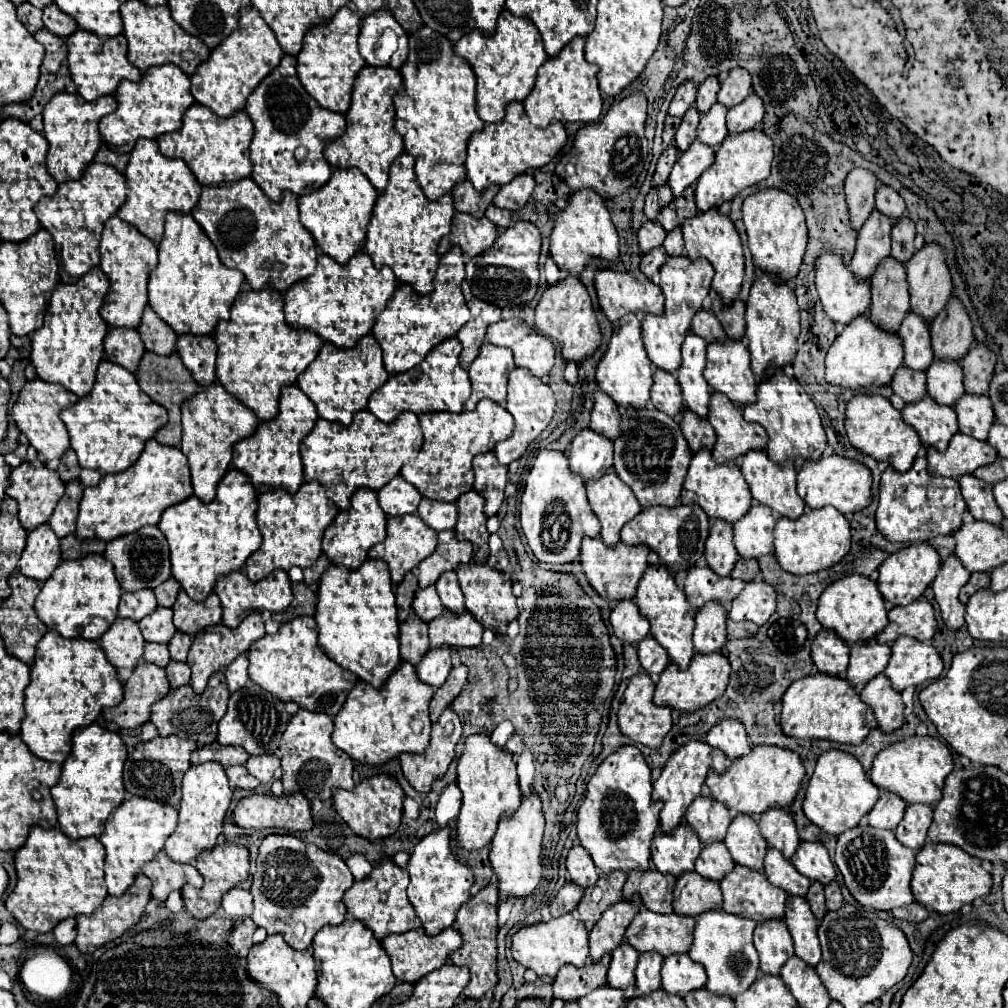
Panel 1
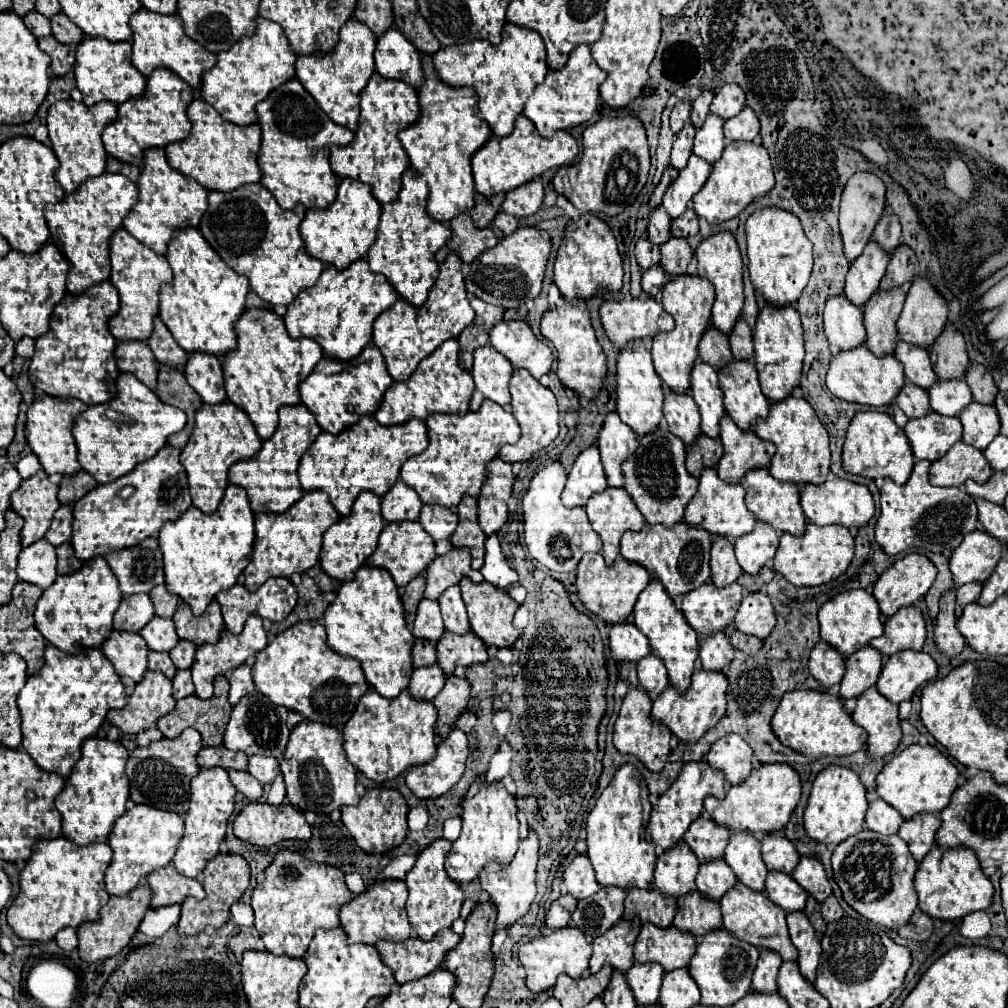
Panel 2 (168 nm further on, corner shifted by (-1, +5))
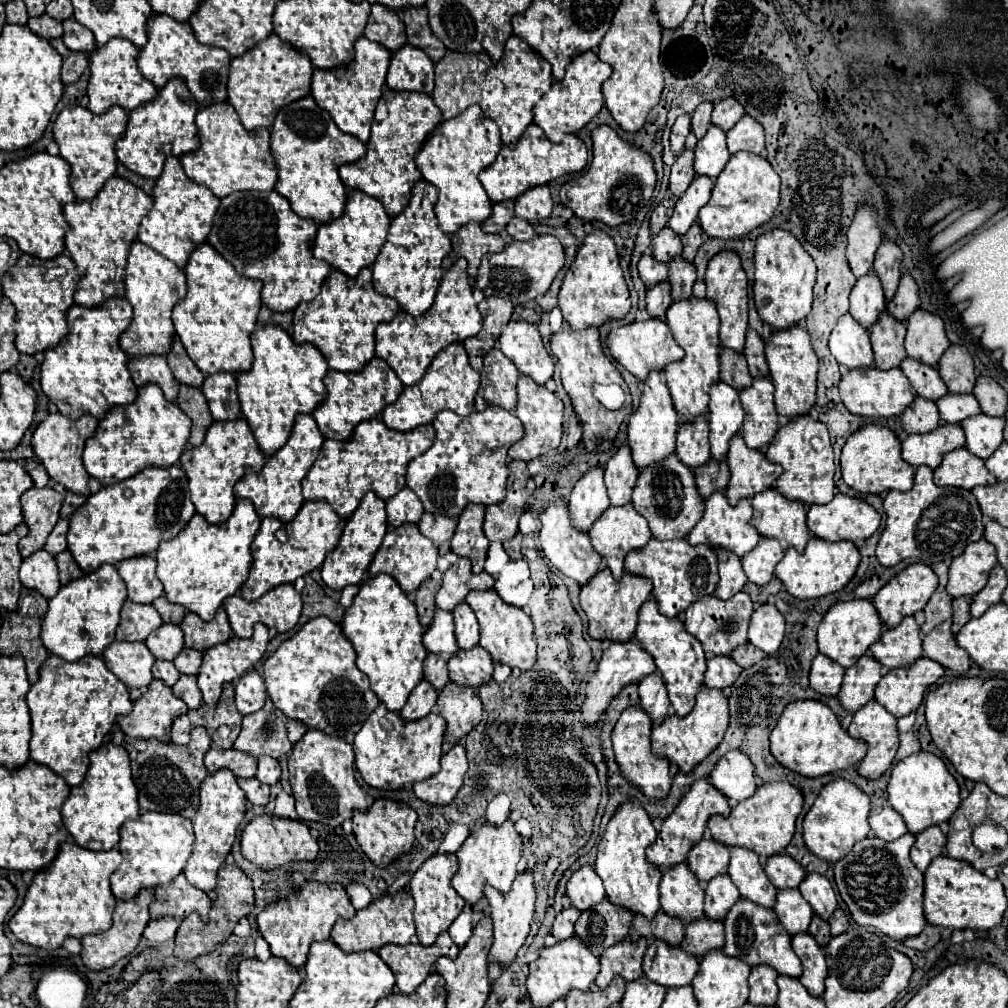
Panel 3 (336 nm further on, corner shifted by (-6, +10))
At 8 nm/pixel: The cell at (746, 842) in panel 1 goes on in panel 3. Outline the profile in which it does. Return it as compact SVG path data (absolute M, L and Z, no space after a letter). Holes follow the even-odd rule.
M731 848L729 876L737 884L743 898L765 908L773 908L777 888L769 882L757 852L749 852L749 848Z

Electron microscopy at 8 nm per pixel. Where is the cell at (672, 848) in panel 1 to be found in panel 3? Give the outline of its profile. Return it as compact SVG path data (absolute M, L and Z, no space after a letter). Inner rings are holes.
M685 862L665 868L661 878L661 910L679 916L685 924L703 916L703 884Z

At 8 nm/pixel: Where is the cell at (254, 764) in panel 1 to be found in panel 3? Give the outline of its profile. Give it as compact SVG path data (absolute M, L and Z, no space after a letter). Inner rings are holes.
M259 756L259 770L257 770L257 778L263 782L263 784L277 784L279 778L281 778L281 766L279 766L279 760L275 758L269 758L269 756Z

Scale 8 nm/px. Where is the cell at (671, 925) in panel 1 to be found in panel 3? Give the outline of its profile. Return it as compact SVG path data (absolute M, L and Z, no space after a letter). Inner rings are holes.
M653 940L643 956L643 972L649 980L661 986L685 986L693 980L699 968L699 958L685 954L683 948L669 948L663 940Z

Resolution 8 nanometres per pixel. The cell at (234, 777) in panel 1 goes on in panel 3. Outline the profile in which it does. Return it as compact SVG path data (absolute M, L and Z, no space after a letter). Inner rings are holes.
M255 776L249 778L249 780L239 780L239 786L241 786L241 790L245 792L245 796L247 796L247 800L251 804L259 804L259 806L267 804L267 800L269 800L269 786L261 784Z

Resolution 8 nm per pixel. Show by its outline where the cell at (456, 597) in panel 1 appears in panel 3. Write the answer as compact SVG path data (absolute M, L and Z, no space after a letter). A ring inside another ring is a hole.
M467 602L457 604L457 608L453 608L453 618L455 618L455 634L459 648L473 648L479 642L479 624L469 604Z

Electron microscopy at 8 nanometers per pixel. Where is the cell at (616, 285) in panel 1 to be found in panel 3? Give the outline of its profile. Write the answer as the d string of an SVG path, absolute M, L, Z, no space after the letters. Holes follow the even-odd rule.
M649 318L645 322L629 322L613 328L607 338L607 348L613 358L639 380L645 380L649 370L663 370L669 362L683 358L683 350L673 340L673 332L669 332L669 326L657 318Z

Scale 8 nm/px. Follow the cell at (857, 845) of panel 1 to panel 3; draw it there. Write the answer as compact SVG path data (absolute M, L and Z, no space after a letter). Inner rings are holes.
M911 832L893 842L873 836L859 840L849 856L837 860L833 866L835 884L857 924L873 926L879 934L897 940L917 936L923 930L927 924L923 916L923 872L919 872L909 858L913 842L915 836Z

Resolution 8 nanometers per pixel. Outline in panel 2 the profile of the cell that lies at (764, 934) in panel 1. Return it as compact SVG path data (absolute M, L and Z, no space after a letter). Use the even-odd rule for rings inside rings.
M760 951L758 965L752 975L752 991L756 993L776 993L776 975L782 961L776 957L776 953L764 953Z

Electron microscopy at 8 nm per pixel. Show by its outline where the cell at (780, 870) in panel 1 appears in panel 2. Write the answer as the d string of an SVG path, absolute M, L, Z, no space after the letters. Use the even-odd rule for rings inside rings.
M768 873L766 895L774 905L784 909L786 913L804 911L808 899L804 889L800 889L800 885L796 885L786 873Z

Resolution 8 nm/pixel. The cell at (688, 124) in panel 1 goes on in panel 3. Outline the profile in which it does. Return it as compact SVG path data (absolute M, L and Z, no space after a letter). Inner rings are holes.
M685 148L681 152L681 156L677 156L675 164L671 166L671 178L669 178L669 190L675 198L679 198L685 188L691 184L695 176L695 170L693 170L693 150Z

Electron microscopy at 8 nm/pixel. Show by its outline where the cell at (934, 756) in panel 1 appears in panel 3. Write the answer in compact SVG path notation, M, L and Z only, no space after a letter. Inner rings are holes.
M923 750L899 760L893 766L887 784L887 794L889 794L889 804L905 818L907 830L911 834L917 834L931 824L947 822L961 802L959 784L949 772L947 764L939 756Z

